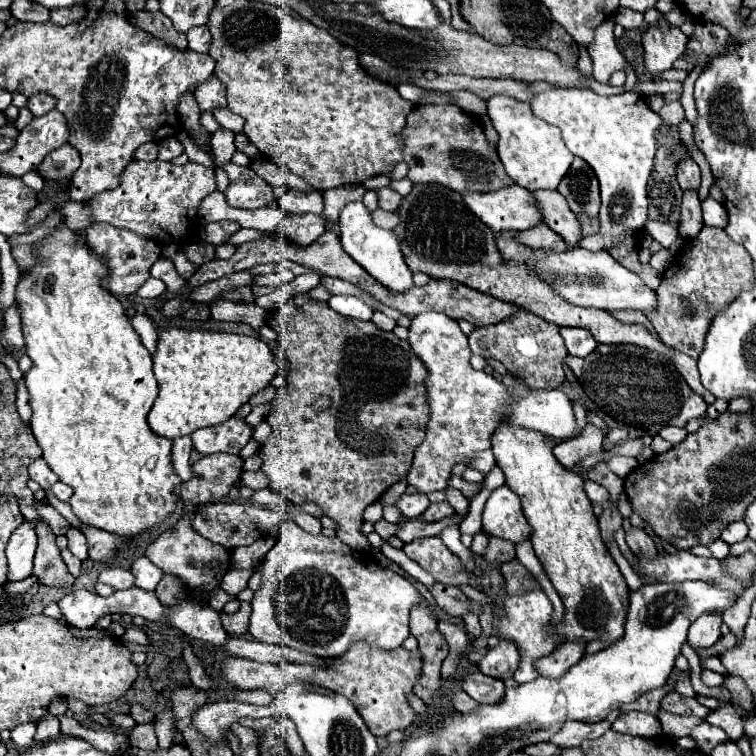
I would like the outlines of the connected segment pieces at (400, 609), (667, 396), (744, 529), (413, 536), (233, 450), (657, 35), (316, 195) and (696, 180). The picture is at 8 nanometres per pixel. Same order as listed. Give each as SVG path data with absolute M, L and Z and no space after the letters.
M292 520L279 524L276 540L258 566L262 586L254 594L250 616L254 640L336 658L358 640L392 650L410 636L408 614L422 596L408 580L382 568L372 556L352 550L336 536L312 536Z
M598 344L586 358L566 356L564 362L570 366L588 398L616 422L658 434L664 426L684 426L688 420L706 414L708 404L702 396L686 384L672 362L652 350L632 344Z
M734 522L734 524L728 524L722 532L724 540L728 538L728 542L740 542L748 536L748 526L744 526L744 522Z
M452 514L452 516L448 516L448 518L440 520L440 522L432 522L432 524L422 522L422 520L418 520L418 518L416 518L416 520L406 520L406 522L400 522L400 524L398 524L396 536L398 536L404 544L408 544L408 542L418 540L418 538L438 536L446 526L450 526L450 524L460 524L462 520L464 520L462 514Z
M230 418L226 424L212 426L212 428L200 428L190 438L194 442L194 448L206 456L206 454L240 454L240 450L248 444L252 436L252 428L238 418Z
M660 20L656 26L648 26L642 32L642 46L644 46L644 64L646 70L658 82L658 74L662 70L670 70L674 60L678 60L684 52L688 38L678 26L668 26Z
M288 190L278 202L286 214L322 214L324 208L324 198L322 192L310 190L310 192L300 192L300 190Z
M694 160L680 162L676 170L678 170L676 178L678 178L680 188L682 190L694 190L694 192L698 192L698 188L700 188L700 168L698 168L698 164Z

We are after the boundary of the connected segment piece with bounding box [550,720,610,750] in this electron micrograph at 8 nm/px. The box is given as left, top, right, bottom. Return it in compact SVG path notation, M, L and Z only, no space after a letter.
M566 722L554 736L552 736L552 744L556 744L560 750L562 748L572 748L572 746L580 746L584 740L594 740L600 738L606 730L610 730L610 722L596 722L596 724L588 724L588 722Z

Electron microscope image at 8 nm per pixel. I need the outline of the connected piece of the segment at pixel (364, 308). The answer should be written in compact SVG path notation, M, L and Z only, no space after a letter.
M332 296L328 300L328 304L336 312L340 312L342 316L356 318L356 320L370 320L372 318L372 312L374 312L366 302L362 302L356 296Z

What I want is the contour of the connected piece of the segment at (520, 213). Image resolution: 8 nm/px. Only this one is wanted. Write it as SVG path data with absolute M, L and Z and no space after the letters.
M516 184L488 194L466 192L462 196L468 208L494 232L500 230L520 232L544 222L534 194Z

